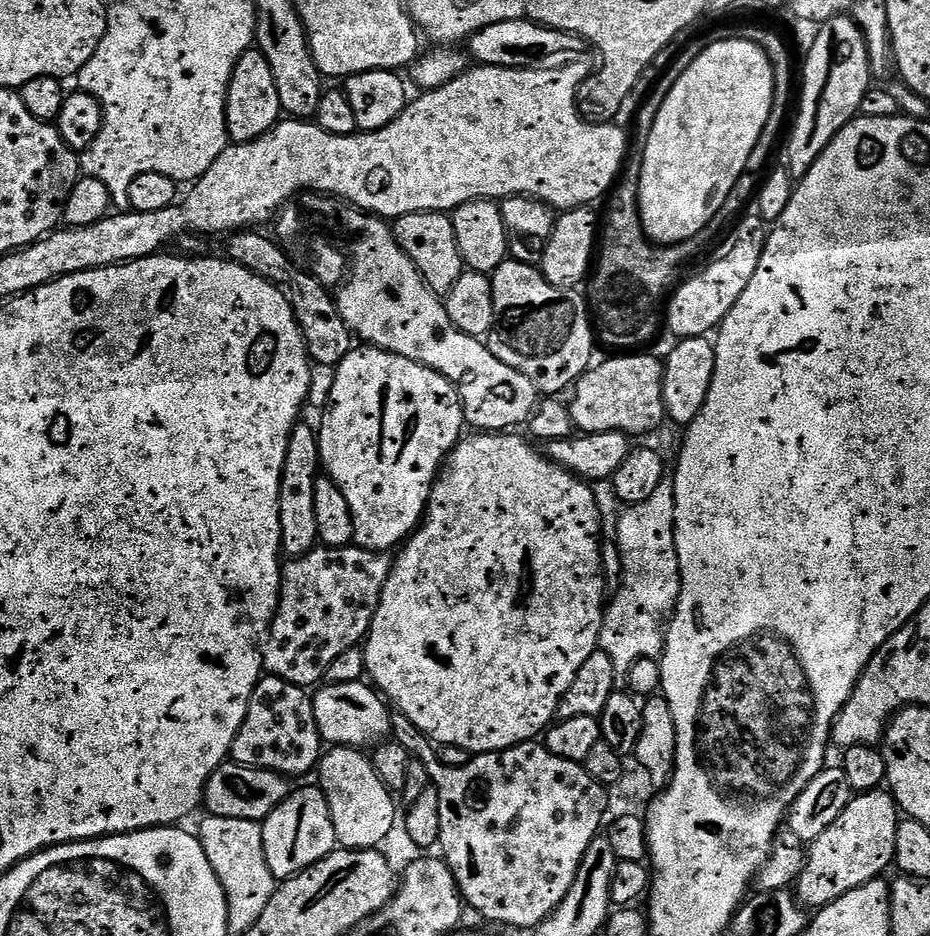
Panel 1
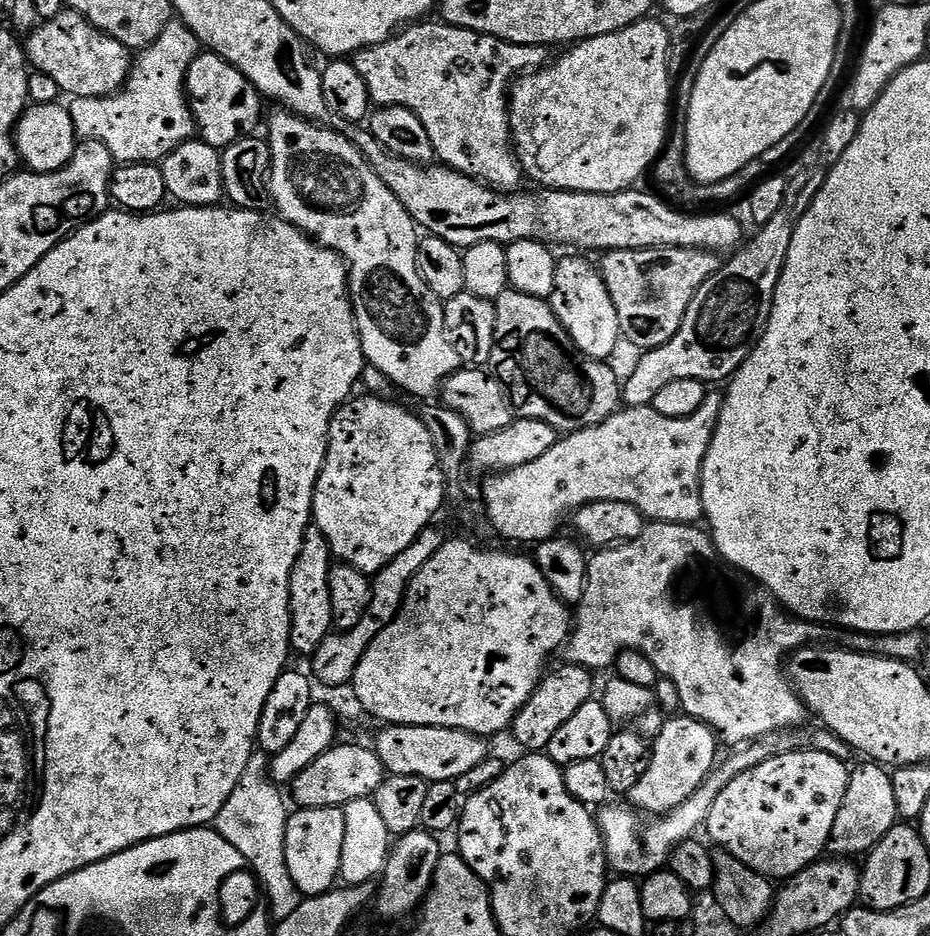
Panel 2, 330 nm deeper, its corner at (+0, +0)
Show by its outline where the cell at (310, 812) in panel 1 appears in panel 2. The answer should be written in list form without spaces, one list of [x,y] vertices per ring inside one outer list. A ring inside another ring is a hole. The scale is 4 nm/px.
[[[301,808],[293,811],[286,826],[286,867],[301,897],[332,891],[340,875],[342,838],[346,838],[343,808]]]

